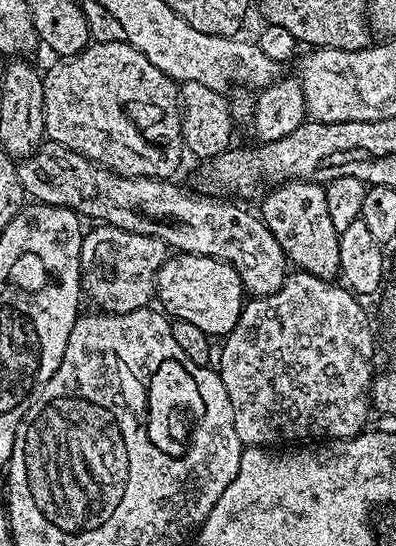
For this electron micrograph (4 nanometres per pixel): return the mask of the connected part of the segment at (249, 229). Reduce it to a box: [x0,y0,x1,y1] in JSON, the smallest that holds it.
[17,140,288,298]

